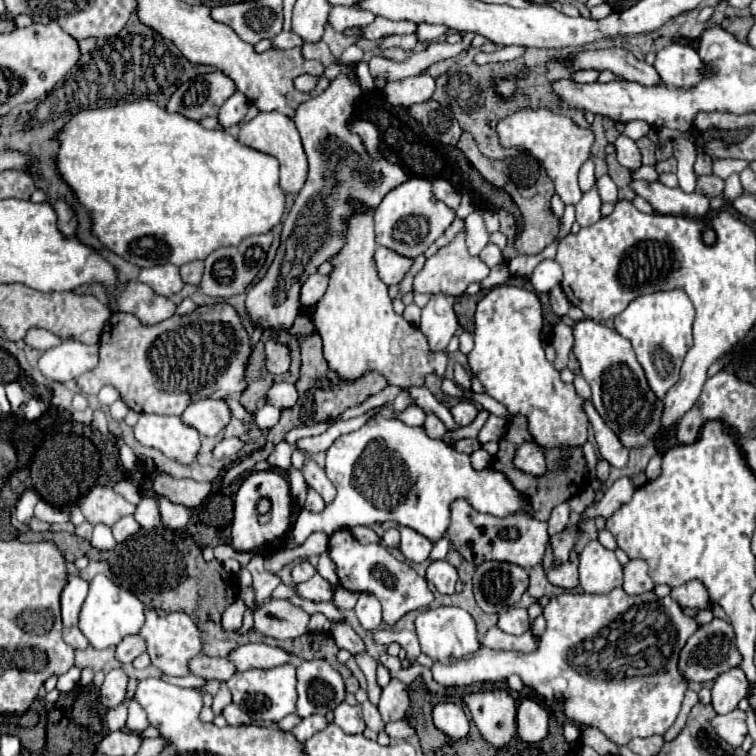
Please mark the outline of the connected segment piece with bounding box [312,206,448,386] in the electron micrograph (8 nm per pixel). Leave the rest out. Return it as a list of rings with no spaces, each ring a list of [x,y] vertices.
[[[352,206],[352,214],[346,222],[346,234],[344,234],[344,246],[334,258],[330,258],[332,272],[328,276],[328,290],[320,298],[320,302],[314,306],[314,326],[324,342],[324,358],[328,360],[328,366],[346,380],[358,378],[368,370],[376,370],[386,376],[388,384],[396,386],[422,386],[426,374],[444,376],[446,370],[446,354],[444,352],[432,352],[426,336],[410,322],[406,322],[400,314],[392,310],[392,298],[388,296],[388,286],[378,278],[378,270],[374,266],[374,212],[368,206]]]

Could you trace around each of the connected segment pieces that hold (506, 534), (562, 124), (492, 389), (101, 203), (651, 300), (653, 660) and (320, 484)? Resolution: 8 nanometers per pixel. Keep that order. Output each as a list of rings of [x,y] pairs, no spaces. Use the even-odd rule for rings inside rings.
[[[456,500],[452,504],[452,522],[448,528],[448,536],[454,544],[454,548],[464,556],[470,564],[482,564],[484,560],[500,560],[500,562],[512,562],[522,568],[532,568],[542,562],[546,542],[550,540],[546,532],[548,524],[534,520],[526,514],[514,514],[508,518],[496,518],[490,514],[476,512],[466,500]]]
[[[528,108],[500,120],[498,136],[502,146],[508,146],[508,148],[522,146],[542,162],[564,204],[576,206],[580,202],[582,192],[578,188],[578,172],[580,172],[580,166],[590,158],[590,146],[594,142],[594,134],[590,130],[578,128],[570,118],[548,112],[546,108],[538,108],[538,110]]]
[[[494,286],[476,308],[474,326],[474,350],[468,354],[470,372],[484,384],[486,394],[502,402],[510,414],[524,414],[528,418],[528,428],[540,446],[582,446],[588,438],[586,424],[588,416],[582,412],[582,398],[576,396],[572,384],[560,380],[560,372],[546,360],[540,330],[542,330],[542,308],[534,292],[518,286]]]
[[[136,100],[136,102],[126,102],[126,104],[118,104],[118,106],[108,106],[108,108],[82,110],[78,114],[74,114],[74,118],[70,118],[70,122],[66,122],[66,126],[62,126],[62,130],[58,130],[54,140],[58,142],[58,154],[54,156],[58,172],[62,174],[62,180],[68,184],[68,188],[72,188],[78,202],[88,210],[88,214],[92,218],[92,234],[106,248],[110,248],[114,254],[122,256],[124,260],[128,260],[140,268],[158,266],[158,264],[166,264],[166,262],[182,266],[192,260],[204,260],[212,250],[216,250],[220,246],[238,246],[244,238],[248,238],[252,234],[264,234],[264,232],[272,230],[284,214],[284,192],[278,186],[278,160],[274,156],[268,156],[258,150],[242,146],[236,138],[232,138],[224,130],[206,130],[198,122],[188,120],[182,114],[170,114],[170,112],[162,110],[152,100]]]
[[[684,290],[640,296],[632,300],[628,308],[614,318],[614,328],[618,330],[618,334],[622,334],[632,342],[638,362],[646,372],[648,386],[656,394],[656,398],[664,398],[666,392],[674,386],[674,382],[678,382],[680,378],[680,366],[684,362],[684,356],[694,344],[692,320],[694,320],[694,306]]]
[[[614,588],[612,592],[600,596],[568,592],[568,596],[554,596],[550,604],[544,606],[544,616],[548,626],[536,652],[510,654],[482,648],[468,660],[458,660],[452,664],[434,662],[434,680],[444,686],[470,686],[502,682],[510,674],[518,674],[524,684],[534,688],[542,698],[560,704],[570,720],[602,730],[618,746],[628,744],[628,740],[634,736],[646,738],[652,734],[664,734],[674,724],[686,692],[686,682],[678,672],[678,654],[690,634],[696,632],[698,624],[692,616],[686,616],[670,596],[658,598],[654,592],[628,596],[622,588]]]
[[[306,460],[302,470],[306,482],[324,498],[324,502],[334,502],[334,484],[328,480],[326,472],[312,460]]]

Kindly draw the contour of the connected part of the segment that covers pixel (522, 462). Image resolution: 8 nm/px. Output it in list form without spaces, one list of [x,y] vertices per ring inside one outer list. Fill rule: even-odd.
[[[528,442],[518,448],[518,452],[514,456],[514,464],[516,464],[516,468],[530,472],[534,476],[544,474],[544,470],[546,470],[546,460],[544,460],[538,444],[534,444],[534,442]]]

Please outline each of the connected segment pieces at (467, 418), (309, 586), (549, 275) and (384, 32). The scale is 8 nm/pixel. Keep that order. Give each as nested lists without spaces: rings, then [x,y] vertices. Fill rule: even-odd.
[[[458,402],[454,408],[450,408],[450,412],[452,412],[454,420],[458,424],[462,424],[462,426],[472,424],[474,418],[476,418],[476,414],[478,414],[478,410],[474,408],[474,404],[470,404],[470,402]]]
[[[314,574],[310,580],[302,584],[296,584],[296,594],[302,598],[310,598],[310,600],[328,602],[332,598],[332,592],[334,592],[332,586],[320,574]]]
[[[542,260],[534,268],[530,282],[536,292],[550,292],[554,286],[562,282],[562,268],[558,266],[556,260]]]
[[[376,18],[372,24],[364,26],[362,36],[366,40],[380,40],[390,34],[414,34],[416,24],[414,22],[392,22],[386,18]]]

